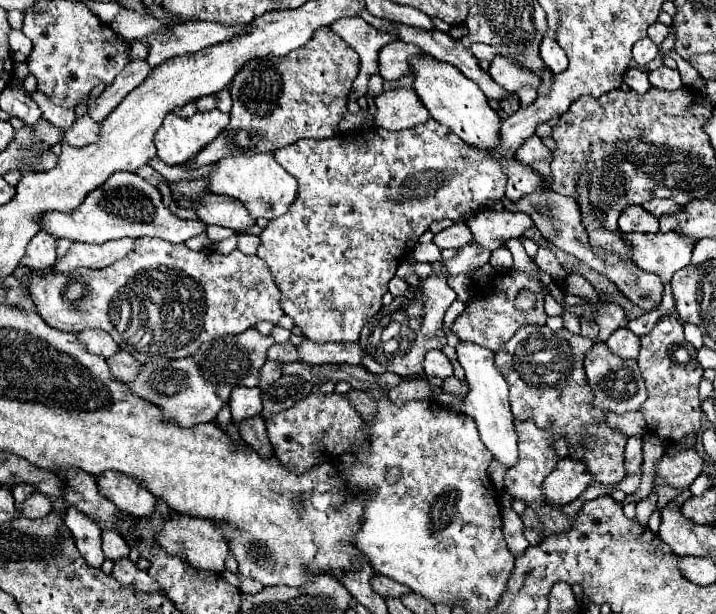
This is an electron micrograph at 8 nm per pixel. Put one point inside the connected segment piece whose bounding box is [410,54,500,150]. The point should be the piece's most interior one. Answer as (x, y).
(453, 100)

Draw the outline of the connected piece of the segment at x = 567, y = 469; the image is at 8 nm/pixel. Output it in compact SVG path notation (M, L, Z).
M562 458L554 472L546 476L542 488L548 502L564 506L574 502L592 482L594 476L588 472L584 462L574 458Z

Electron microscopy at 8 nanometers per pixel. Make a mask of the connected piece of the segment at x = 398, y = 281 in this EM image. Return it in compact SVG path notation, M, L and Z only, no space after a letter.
M394 276L394 278L388 282L388 292L390 292L392 296L402 296L402 294L406 294L406 290L408 290L406 280L402 280L402 278L398 278L398 276Z

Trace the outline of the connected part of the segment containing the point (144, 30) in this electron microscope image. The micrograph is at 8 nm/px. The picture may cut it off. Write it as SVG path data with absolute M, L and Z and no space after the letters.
M120 10L110 24L122 38L126 38L130 42L142 40L144 36L148 36L152 32L166 30L166 26L160 26L160 22L156 18L146 18L136 12L130 12L130 10Z

